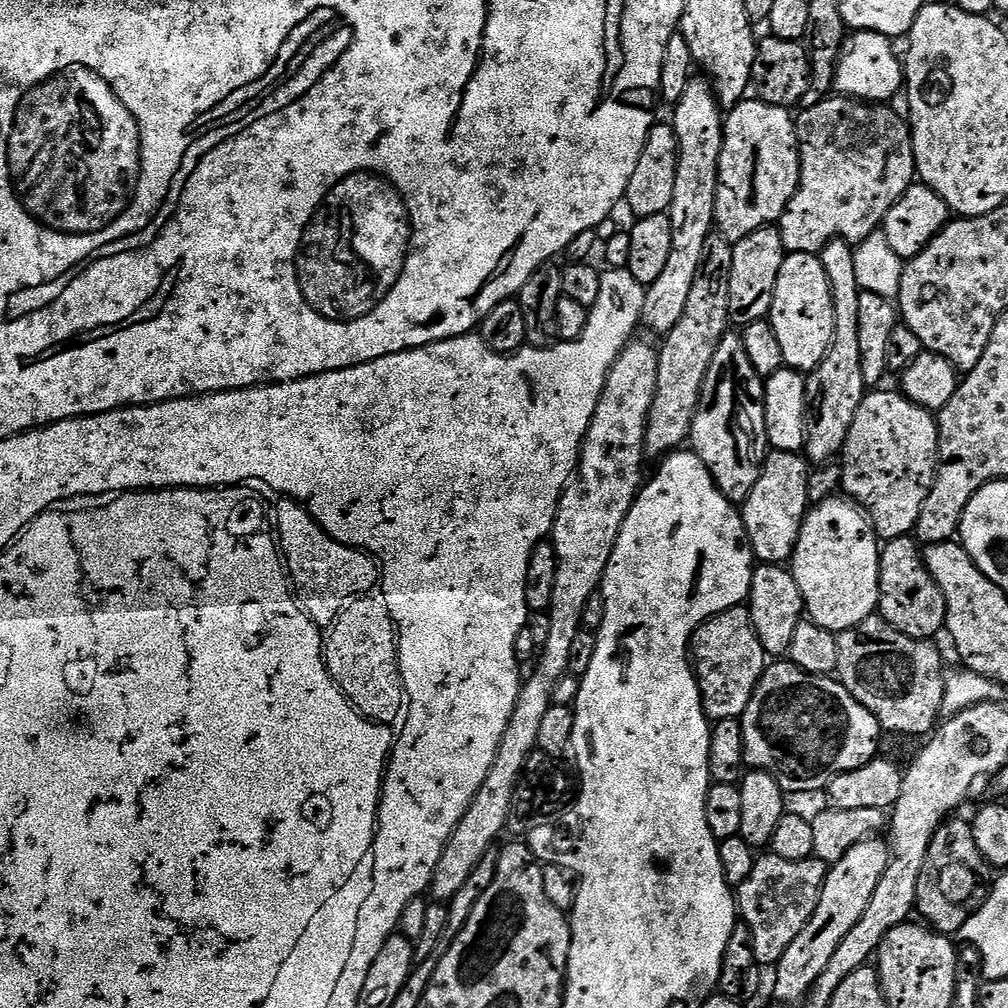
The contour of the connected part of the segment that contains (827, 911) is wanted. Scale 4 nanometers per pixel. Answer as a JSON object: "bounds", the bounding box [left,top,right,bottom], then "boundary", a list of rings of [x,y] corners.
{"bounds":[774,838,890,1005],"boundary":[[[880,838],[863,840],[858,846],[852,846],[842,854],[838,863],[831,865],[828,877],[822,886],[822,898],[818,898],[818,910],[810,918],[810,922],[790,942],[790,950],[782,954],[782,958],[774,966],[776,972],[776,996],[784,1004],[799,1005],[808,995],[808,991],[818,982],[822,970],[834,958],[834,950],[842,943],[842,938],[858,926],[862,914],[866,914],[866,906],[870,906],[870,898],[874,898],[874,890],[882,874],[886,874],[886,866],[890,859],[890,848]]]}

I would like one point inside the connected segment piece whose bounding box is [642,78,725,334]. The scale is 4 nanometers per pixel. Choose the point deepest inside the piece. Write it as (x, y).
(699, 127)

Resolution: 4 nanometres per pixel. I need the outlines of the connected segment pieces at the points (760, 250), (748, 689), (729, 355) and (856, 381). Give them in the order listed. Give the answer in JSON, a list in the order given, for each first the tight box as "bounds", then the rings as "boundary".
[{"bounds":[728,227,786,330],"boundary":[[[779,227],[759,228],[754,230],[754,234],[746,234],[746,238],[733,243],[732,253],[734,270],[730,270],[728,283],[728,318],[737,329],[743,330],[746,325],[765,319],[772,308],[778,270],[782,270],[786,255]]]},{"bounds":[690,607,766,721],"boundary":[[[747,607],[731,608],[707,620],[692,636],[690,656],[709,721],[740,720],[766,667],[766,653]]]},{"bounds":[690,330,770,505],"boundary":[[[729,330],[714,350],[692,423],[690,448],[710,470],[720,493],[733,504],[743,505],[762,474],[770,445],[764,417],[764,380],[754,370],[739,331]]]},{"bounds":[806,240,866,466],"boundary":[[[831,240],[818,253],[822,270],[830,282],[834,302],[834,338],[826,358],[807,377],[808,382],[808,438],[806,456],[813,465],[821,466],[835,461],[844,451],[846,434],[858,414],[858,406],[866,395],[862,378],[862,350],[858,350],[858,273],[854,267],[855,247],[846,240]]]}]

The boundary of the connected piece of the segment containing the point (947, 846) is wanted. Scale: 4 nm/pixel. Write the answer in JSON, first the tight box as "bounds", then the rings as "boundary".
{"bounds":[916,818,990,934],"boundary":[[[949,818],[938,826],[934,838],[928,847],[926,862],[922,866],[922,874],[918,878],[918,894],[916,895],[916,912],[922,917],[925,925],[931,926],[941,934],[958,934],[962,926],[966,926],[969,918],[976,913],[990,891],[990,879],[988,872],[990,866],[985,862],[982,850],[978,850],[978,842],[974,842],[972,825],[967,819],[956,820]]]}

